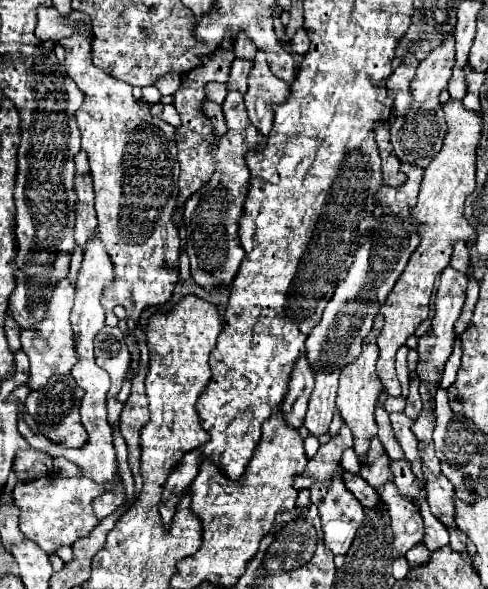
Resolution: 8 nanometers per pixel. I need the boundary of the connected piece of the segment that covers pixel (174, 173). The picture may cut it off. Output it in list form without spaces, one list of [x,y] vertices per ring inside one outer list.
[[[77,22],[75,32],[69,38],[59,42],[65,48],[65,68],[69,78],[85,94],[81,108],[75,114],[77,126],[81,130],[81,148],[89,156],[89,166],[93,174],[95,188],[95,210],[99,220],[99,236],[105,244],[107,254],[115,264],[115,282],[105,288],[103,298],[109,298],[113,304],[121,304],[127,310],[127,316],[137,320],[145,306],[165,304],[171,298],[173,286],[179,280],[179,272],[169,272],[171,268],[179,270],[179,230],[173,222],[173,212],[179,196],[179,160],[175,134],[177,128],[165,120],[151,114],[151,106],[135,100],[133,86],[119,82],[117,78],[107,76],[91,62],[91,30],[87,24]]]

